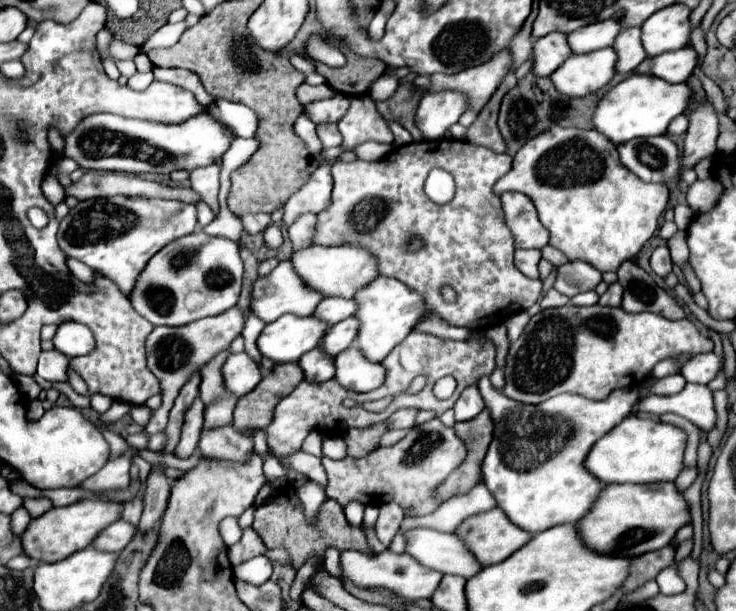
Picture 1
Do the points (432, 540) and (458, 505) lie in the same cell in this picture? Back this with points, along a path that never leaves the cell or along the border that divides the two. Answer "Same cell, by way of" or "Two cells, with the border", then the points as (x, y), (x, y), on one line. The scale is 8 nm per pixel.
Two cells, with the border (404, 553), (404, 545), (406, 545), (406, 540), (404, 539), (403, 533), (406, 529), (422, 526), (431, 527), (441, 532), (452, 533)

